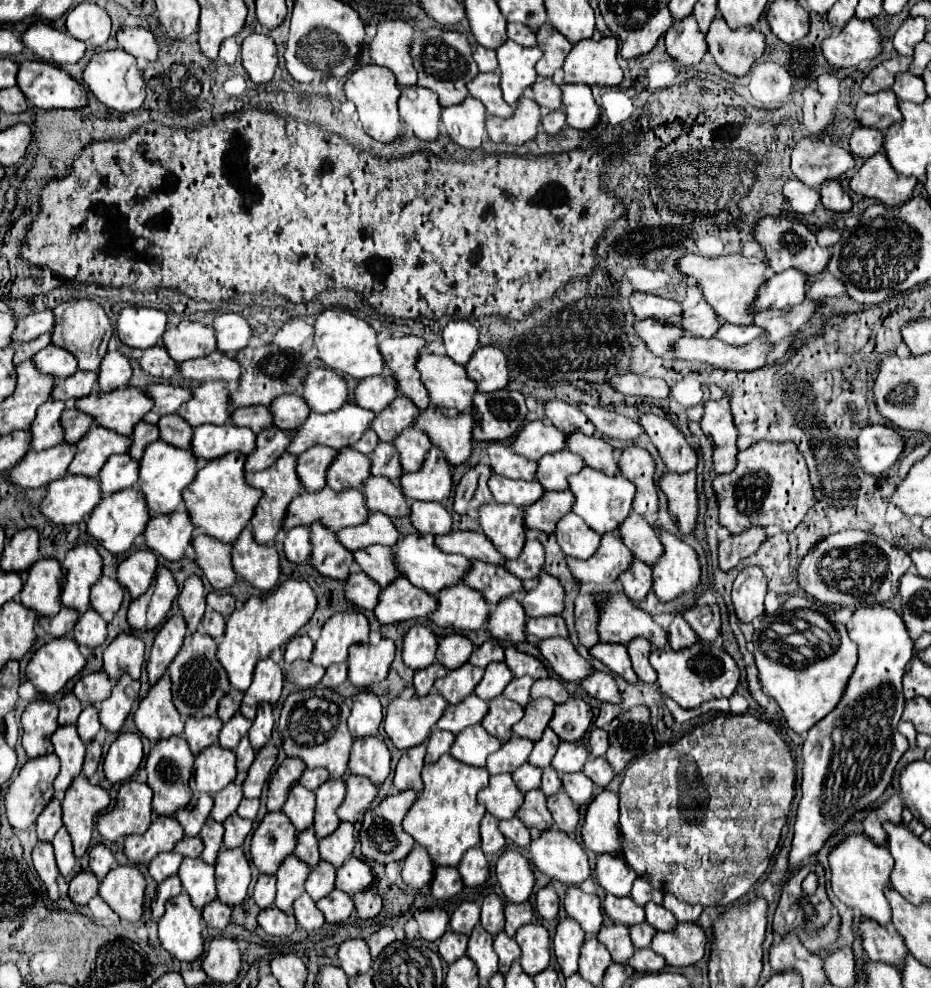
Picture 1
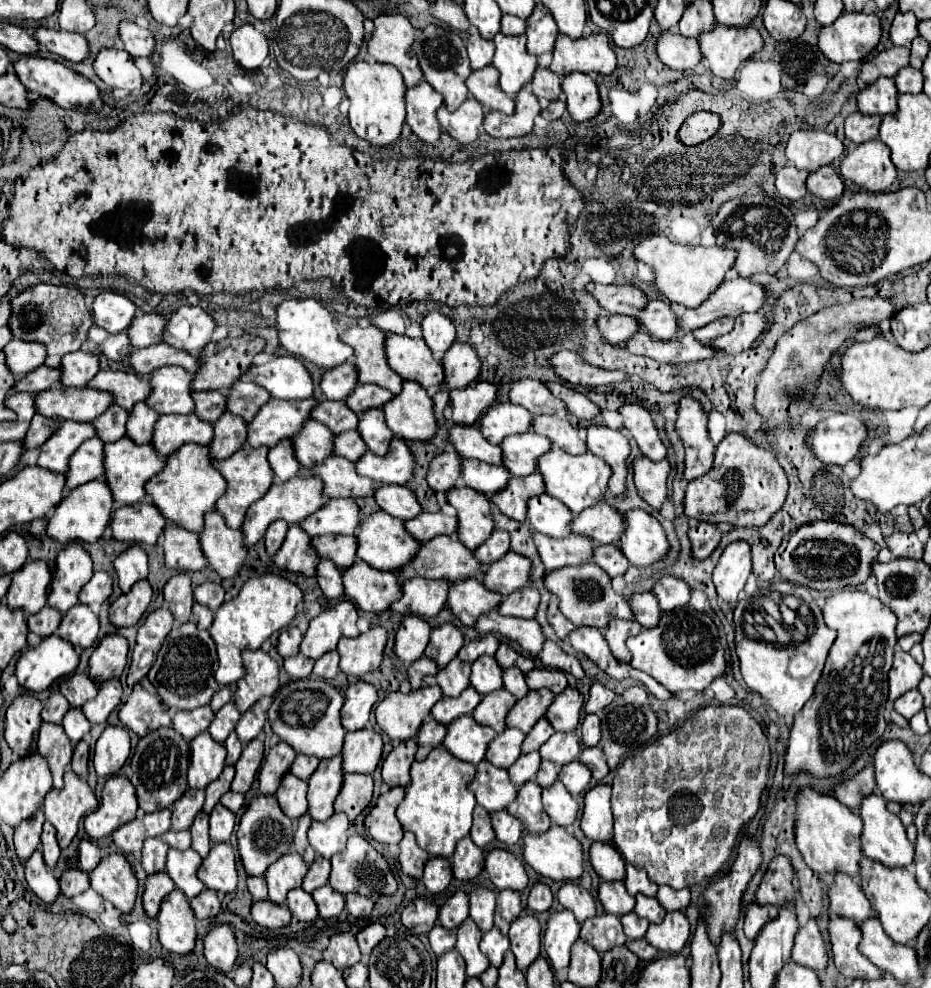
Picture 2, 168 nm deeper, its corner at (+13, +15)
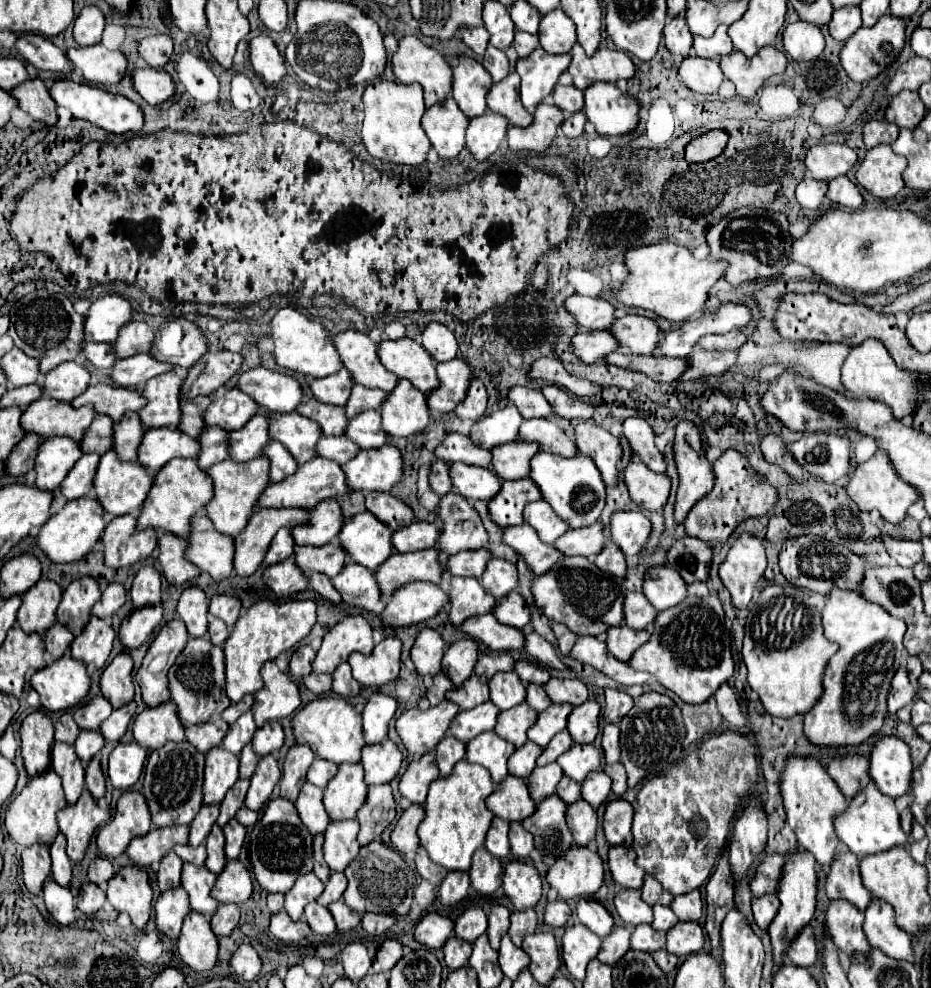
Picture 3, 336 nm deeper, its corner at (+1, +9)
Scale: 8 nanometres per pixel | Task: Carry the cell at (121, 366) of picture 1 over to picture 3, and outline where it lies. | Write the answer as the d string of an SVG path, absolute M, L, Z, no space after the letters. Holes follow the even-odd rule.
M63 362L55 370L47 372L39 386L43 386L43 396L71 402L75 396L79 396L89 386L89 372L75 364L75 362Z

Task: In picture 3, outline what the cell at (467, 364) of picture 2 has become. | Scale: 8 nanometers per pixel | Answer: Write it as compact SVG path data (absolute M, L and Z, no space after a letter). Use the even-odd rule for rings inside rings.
M455 358L437 366L437 378L439 390L427 396L427 406L437 412L451 412L465 398L473 380L473 368L463 358Z

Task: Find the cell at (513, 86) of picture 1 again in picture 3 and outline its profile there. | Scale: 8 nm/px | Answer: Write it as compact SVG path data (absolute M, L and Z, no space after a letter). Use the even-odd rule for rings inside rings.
M541 46L531 56L517 62L517 74L521 76L521 102L533 112L543 98L547 98L559 76L569 68L571 54L547 54Z

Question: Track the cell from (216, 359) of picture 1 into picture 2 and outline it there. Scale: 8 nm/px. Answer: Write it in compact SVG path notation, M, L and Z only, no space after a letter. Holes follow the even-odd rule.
M155 344L143 350L133 350L129 364L141 376L147 376L163 366L181 366L191 374L199 372L199 356L191 356L189 352L171 348L169 344Z

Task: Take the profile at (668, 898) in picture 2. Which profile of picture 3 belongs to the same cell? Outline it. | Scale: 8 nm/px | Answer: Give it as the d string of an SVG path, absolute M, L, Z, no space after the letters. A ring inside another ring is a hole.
M693 890L689 894L675 896L671 910L679 916L679 920L699 920L703 912L703 898L699 890Z

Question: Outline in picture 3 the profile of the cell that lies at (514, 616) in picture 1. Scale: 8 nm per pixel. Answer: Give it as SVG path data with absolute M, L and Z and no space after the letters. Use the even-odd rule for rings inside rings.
M451 578L451 590L449 590L449 620L451 624L459 626L465 618L477 616L483 612L491 612L495 608L495 598L487 594L479 580L475 578Z

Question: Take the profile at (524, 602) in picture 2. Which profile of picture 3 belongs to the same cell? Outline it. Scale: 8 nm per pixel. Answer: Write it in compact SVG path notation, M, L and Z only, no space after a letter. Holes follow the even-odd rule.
M511 592L507 594L507 598L501 598L497 602L497 606L491 610L491 614L505 626L513 626L513 628L521 628L529 624L529 608L525 606L525 600L519 592Z

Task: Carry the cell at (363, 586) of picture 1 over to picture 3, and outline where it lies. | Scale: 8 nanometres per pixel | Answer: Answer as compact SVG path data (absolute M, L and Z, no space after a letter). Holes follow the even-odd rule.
M307 574L307 580L309 580L309 588L315 590L317 594L321 594L325 600L329 600L331 604L339 604L341 602L341 596L339 592L333 588L331 580L325 576L325 574Z

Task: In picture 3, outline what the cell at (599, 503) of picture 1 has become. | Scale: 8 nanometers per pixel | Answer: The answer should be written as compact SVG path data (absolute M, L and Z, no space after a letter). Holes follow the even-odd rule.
M537 452L535 458L531 458L531 480L541 490L541 498L549 502L549 506L555 510L563 522L569 524L569 528L583 528L599 522L599 514L605 506L605 484L601 480L601 474L595 466L595 462L585 454L575 454L571 458L563 458L549 452Z

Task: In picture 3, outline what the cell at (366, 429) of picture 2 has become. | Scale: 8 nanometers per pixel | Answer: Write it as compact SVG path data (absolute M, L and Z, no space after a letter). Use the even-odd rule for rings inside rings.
M365 410L347 422L345 436L353 440L359 448L379 448L387 442L387 434L383 434L381 418L377 410Z

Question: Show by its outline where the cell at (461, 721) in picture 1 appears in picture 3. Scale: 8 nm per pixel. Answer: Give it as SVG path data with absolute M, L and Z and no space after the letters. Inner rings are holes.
M483 702L481 706L475 706L471 710L461 710L453 718L449 726L449 734L467 744L471 738L487 730L493 730L497 724L497 716L499 716L499 710L491 702Z

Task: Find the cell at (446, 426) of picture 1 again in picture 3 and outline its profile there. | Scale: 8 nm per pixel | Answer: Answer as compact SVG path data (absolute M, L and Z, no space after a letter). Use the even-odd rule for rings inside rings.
M399 380L381 404L381 426L389 436L415 436L429 424L427 396L411 382Z

